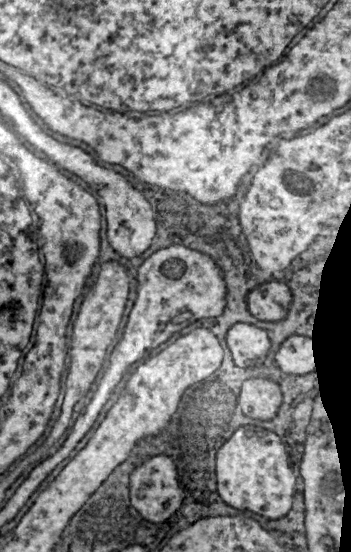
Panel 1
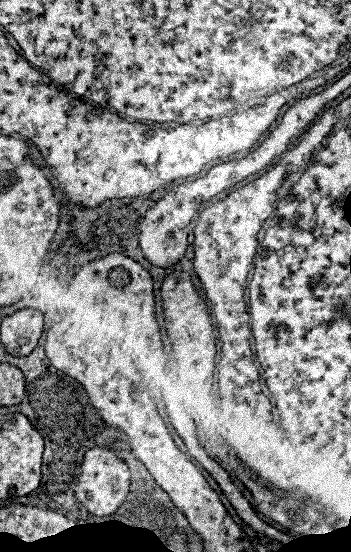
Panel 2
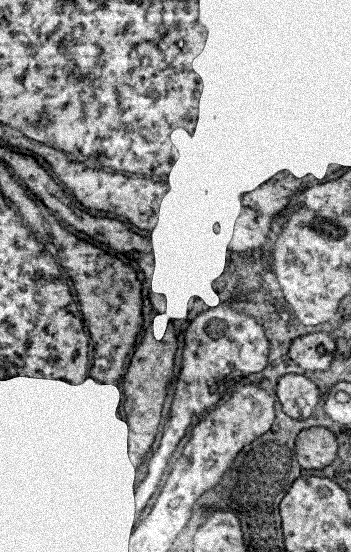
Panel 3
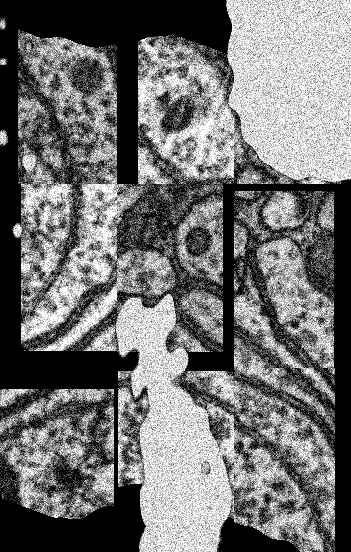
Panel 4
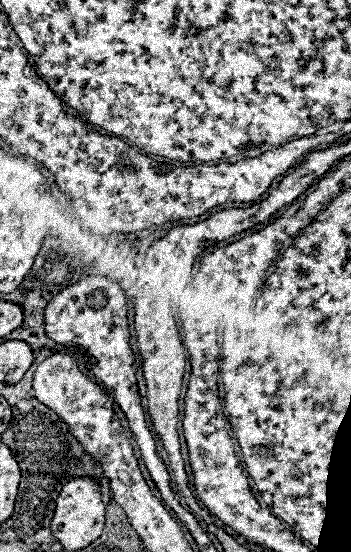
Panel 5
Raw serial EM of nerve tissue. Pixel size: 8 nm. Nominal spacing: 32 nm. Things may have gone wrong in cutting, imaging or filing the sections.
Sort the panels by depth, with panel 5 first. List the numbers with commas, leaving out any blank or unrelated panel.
5, 3, 2, 1, 4

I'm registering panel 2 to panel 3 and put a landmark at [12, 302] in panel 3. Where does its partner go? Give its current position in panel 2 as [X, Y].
[323, 243]

